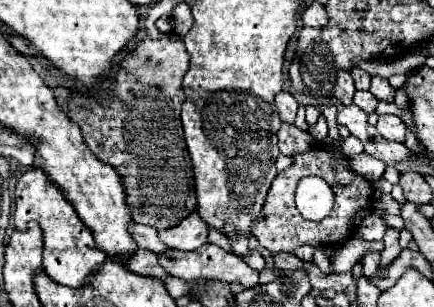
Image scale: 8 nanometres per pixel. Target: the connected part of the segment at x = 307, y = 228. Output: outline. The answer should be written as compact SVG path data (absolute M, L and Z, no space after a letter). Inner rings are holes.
M316 144L306 154L296 154L294 164L276 176L276 180L272 182L270 194L266 198L266 206L262 210L262 218L258 218L258 222L254 222L254 236L264 248L268 248L274 254L294 252L298 246L304 246L304 244L308 244L312 248L322 246L326 250L334 250L336 246L346 242L350 238L352 230L364 220L364 216L368 216L372 212L374 200L372 200L372 188L370 188L368 180L362 178L360 174L356 174L356 178L350 186L338 186L336 178L334 178L336 170L332 168L330 162L332 162L332 154ZM304 176L320 176L334 190L334 198L336 198L334 208L320 222L304 220L294 204L294 190L296 190L300 178L304 178Z

